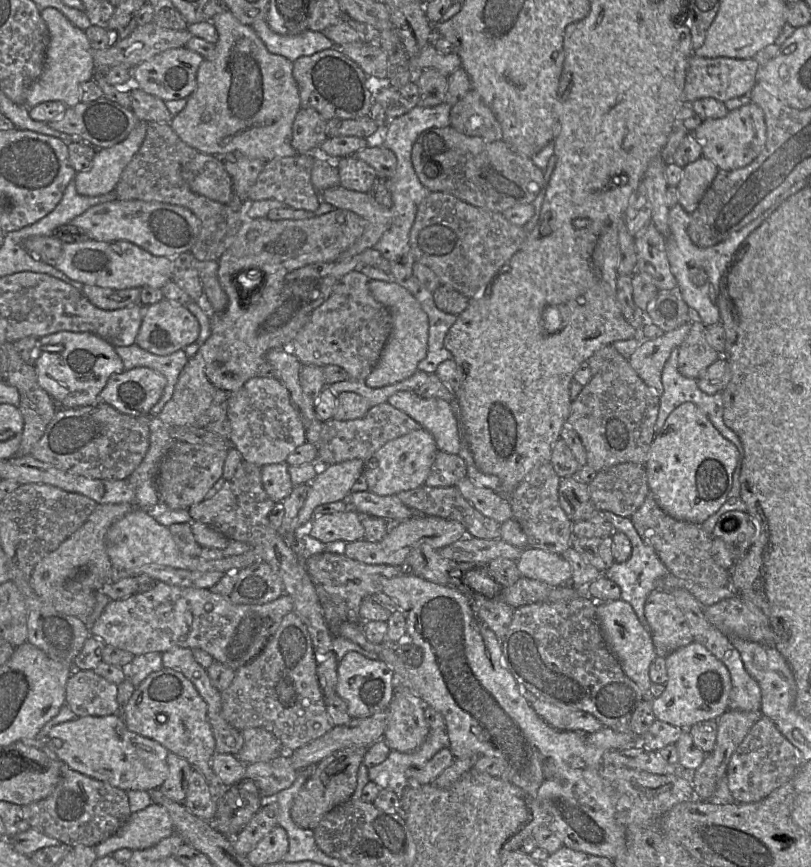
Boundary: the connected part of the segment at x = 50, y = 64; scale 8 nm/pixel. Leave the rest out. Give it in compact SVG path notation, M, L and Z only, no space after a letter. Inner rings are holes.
M45 8L40 11L49 31L49 44L46 52L46 60L43 71L37 81L31 87L24 106L30 108L47 101L61 101L68 107L81 102L80 88L84 82L92 80L95 74L93 49L84 30L76 27L64 14L55 8Z

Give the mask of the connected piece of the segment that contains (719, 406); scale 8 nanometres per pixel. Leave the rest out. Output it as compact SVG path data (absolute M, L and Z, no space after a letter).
M722 391L708 396L702 395L680 395L677 397L682 404L684 402L692 402L696 404L709 418L713 426L720 432L720 434L733 443L738 452L739 460L743 456L743 447L738 436L728 428L723 421L723 395Z

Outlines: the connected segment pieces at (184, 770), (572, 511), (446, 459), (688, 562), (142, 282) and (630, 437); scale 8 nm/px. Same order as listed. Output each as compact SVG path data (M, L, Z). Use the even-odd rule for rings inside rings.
M173 752L167 755L167 764L169 775L159 790L168 799L183 803L188 788L191 764Z
M574 476L560 478L558 496L560 506L572 521L590 520L593 516L597 516L599 512L604 512L599 511L594 506L590 498L588 484L579 481Z
M439 450L425 484L428 486L454 486L467 476L467 466L459 454Z
M651 494L645 498L630 519L642 540L653 547L673 575L707 588L720 588L730 584L729 571L717 565L711 556L712 537L704 531L701 524L670 516Z
M89 239L77 243L63 243L62 255L54 267L82 284L113 289L143 286L161 289L168 281L171 281L173 260L164 256L155 256L129 241Z
M612 345L598 349L586 361L592 377L572 400L566 424L579 435L586 451L586 465L596 471L624 462L645 464L650 445L655 437L655 423L658 418L660 396L639 377L628 358L620 354Z

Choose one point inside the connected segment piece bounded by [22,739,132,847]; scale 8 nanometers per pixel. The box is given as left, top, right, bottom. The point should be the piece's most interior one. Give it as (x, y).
(81, 810)

